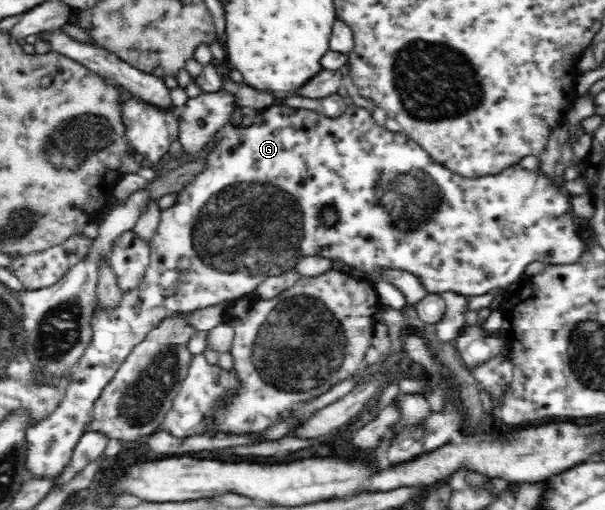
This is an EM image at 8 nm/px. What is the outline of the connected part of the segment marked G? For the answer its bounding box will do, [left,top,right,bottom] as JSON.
[25,104,586,477]

